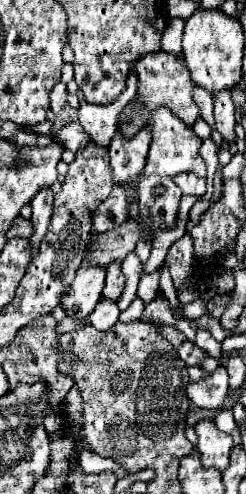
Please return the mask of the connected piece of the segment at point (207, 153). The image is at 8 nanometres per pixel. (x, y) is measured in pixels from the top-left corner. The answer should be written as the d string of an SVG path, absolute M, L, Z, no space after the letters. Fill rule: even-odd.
M203 139L201 157L207 161L207 183L209 183L209 187L213 183L213 175L215 175L217 165L219 165L219 161L217 161L217 149L219 147L213 143L213 139Z

